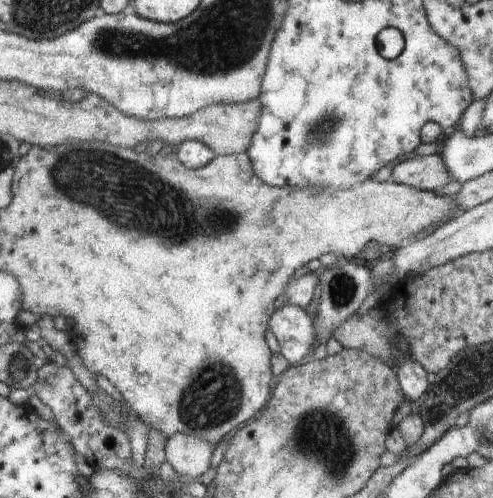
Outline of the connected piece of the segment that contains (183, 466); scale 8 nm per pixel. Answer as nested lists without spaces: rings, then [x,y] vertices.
[[[176,432],[168,437],[164,446],[165,460],[170,463],[177,474],[199,480],[199,477],[210,468],[214,444]]]

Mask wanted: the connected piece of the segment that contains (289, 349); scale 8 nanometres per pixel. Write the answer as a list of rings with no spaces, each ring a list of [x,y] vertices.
[[[285,304],[275,310],[269,320],[269,329],[278,340],[280,354],[286,358],[288,364],[299,365],[304,356],[313,348],[314,324],[307,310]]]

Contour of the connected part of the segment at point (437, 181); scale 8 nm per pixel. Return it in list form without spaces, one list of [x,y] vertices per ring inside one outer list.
[[[416,155],[396,164],[390,181],[430,192],[452,182],[452,176],[440,155]]]

